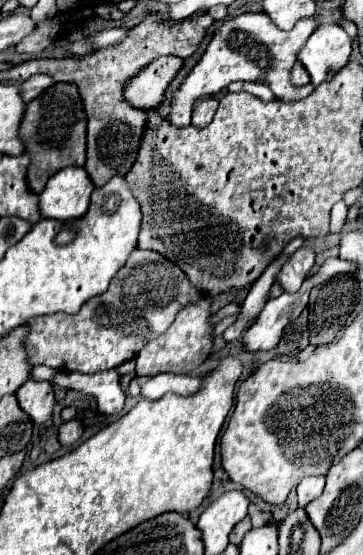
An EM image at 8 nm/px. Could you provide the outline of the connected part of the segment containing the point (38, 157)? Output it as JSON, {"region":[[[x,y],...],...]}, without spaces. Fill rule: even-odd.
{"region":[[[56,83],[50,91],[30,101],[20,125],[20,137],[26,143],[26,153],[32,155],[32,163],[28,167],[28,185],[34,193],[40,193],[46,187],[46,181],[62,167],[66,165],[82,167],[86,161],[86,115],[78,95],[78,87]],[[82,137],[84,137],[84,151],[82,151]]]}

